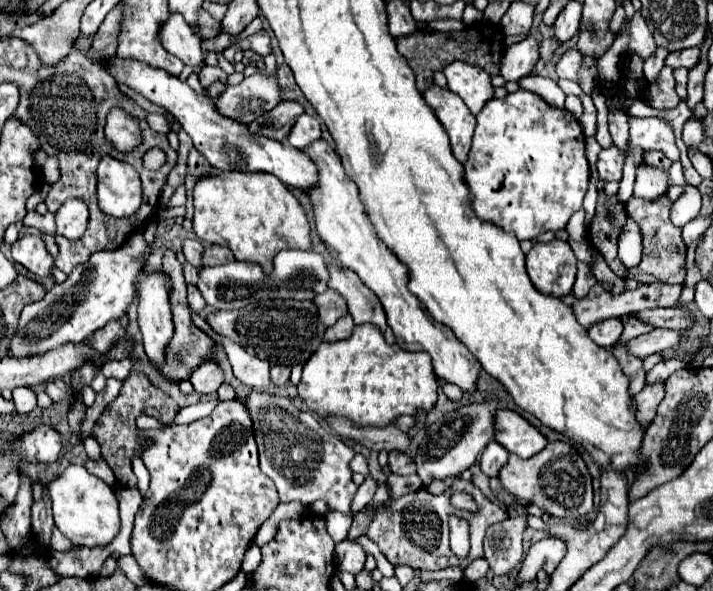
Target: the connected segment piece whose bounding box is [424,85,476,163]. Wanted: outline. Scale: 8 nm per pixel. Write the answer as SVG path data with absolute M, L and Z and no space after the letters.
M432 85L424 93L424 99L428 107L436 113L436 119L446 129L456 159L460 163L466 163L476 127L476 117L468 111L466 103L460 101L458 95L450 89L440 89L438 85Z

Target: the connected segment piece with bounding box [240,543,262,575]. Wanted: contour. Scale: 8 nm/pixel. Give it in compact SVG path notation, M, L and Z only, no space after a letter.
M252 543L252 547L248 547L248 551L246 551L246 555L244 555L244 563L242 563L240 571L244 571L246 575L252 575L254 569L258 567L260 559L262 559L262 555L260 555L260 547L258 547L256 543Z

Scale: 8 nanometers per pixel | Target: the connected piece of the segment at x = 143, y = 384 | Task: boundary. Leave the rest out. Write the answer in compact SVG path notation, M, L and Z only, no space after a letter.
M132 373L124 385L120 395L104 409L104 413L100 415L100 419L96 421L96 427L92 429L92 437L100 443L102 449L102 457L108 461L108 465L112 467L116 481L120 487L136 487L136 477L132 473L132 457L140 455L142 449L142 441L138 439L138 427L136 427L136 417L138 415L150 415L154 419L158 419L160 423L172 423L176 413L178 413L178 405L174 399L170 399L166 393L162 393L160 389L152 387L152 383L148 381L146 375L142 373Z

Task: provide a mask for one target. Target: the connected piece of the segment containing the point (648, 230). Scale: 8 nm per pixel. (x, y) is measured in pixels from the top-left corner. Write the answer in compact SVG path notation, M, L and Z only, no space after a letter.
M632 197L626 201L628 215L638 223L640 235L642 235L642 261L636 273L636 281L642 285L650 283L672 283L672 285L684 285L686 279L686 245L682 241L682 229L672 225L670 221L670 207L672 201L668 197L660 197L658 201L644 201L638 197Z

